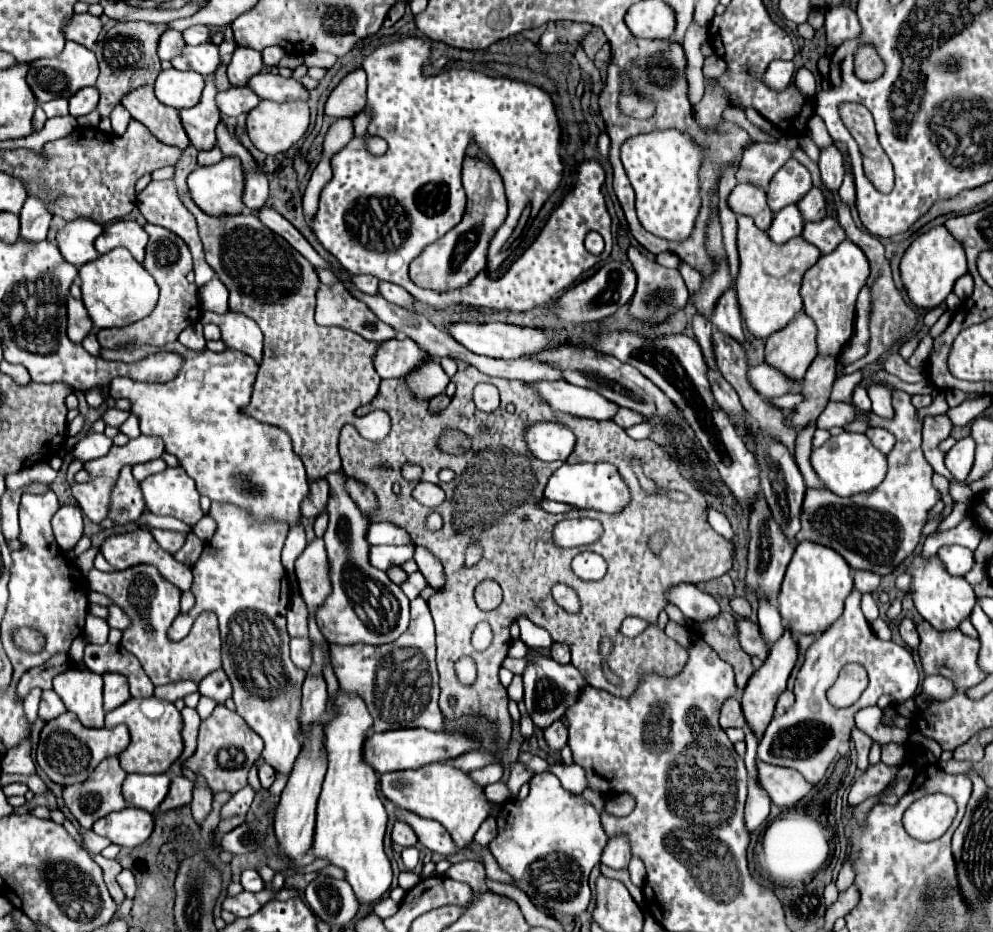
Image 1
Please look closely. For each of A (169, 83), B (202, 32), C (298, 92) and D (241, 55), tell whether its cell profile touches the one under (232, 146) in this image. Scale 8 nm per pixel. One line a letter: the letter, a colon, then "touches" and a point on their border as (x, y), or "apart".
A: apart
B: apart
C: apart
D: apart

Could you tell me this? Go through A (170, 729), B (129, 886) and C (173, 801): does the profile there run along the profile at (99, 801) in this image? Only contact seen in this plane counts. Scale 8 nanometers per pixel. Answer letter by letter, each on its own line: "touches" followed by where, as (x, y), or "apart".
A: touches (121, 766)
B: apart
C: apart

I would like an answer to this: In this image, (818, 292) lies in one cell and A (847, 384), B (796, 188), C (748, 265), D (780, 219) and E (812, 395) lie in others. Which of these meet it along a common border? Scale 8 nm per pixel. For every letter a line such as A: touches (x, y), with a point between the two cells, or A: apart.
A: apart
B: apart
C: touches (802, 279)
D: apart
E: touches (827, 354)

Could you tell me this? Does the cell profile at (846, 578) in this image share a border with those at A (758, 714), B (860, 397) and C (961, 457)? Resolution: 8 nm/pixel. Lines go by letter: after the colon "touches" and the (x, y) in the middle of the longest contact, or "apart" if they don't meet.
A: touches (789, 628)
B: apart
C: apart

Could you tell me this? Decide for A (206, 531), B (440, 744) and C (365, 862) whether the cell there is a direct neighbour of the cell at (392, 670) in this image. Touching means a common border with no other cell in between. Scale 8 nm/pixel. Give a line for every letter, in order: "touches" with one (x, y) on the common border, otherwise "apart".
A: apart
B: touches (410, 728)
C: touches (364, 704)

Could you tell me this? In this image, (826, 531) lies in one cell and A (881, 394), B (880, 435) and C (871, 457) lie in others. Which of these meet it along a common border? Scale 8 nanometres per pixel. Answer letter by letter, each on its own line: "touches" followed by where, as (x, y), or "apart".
A: touches (892, 408)
B: touches (890, 432)
C: touches (862, 492)

